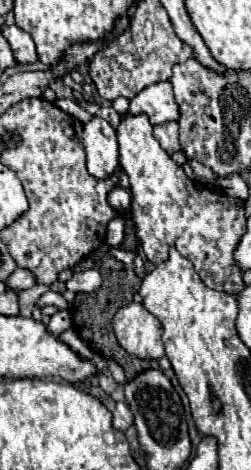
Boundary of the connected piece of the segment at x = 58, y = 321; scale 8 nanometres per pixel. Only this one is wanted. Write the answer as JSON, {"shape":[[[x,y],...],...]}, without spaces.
{"shape":[[[58,311],[58,313],[54,313],[52,319],[50,319],[50,323],[48,323],[48,331],[54,333],[54,335],[60,335],[60,333],[64,333],[70,327],[72,327],[72,315],[70,315],[70,311]]]}

